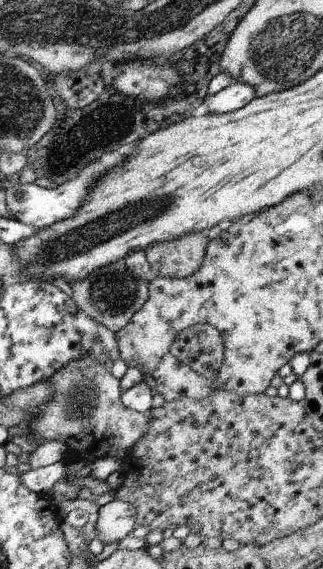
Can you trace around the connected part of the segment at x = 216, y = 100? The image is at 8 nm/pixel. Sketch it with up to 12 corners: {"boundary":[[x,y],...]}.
{"boundary":[[234,82],[200,102],[208,114],[226,114],[248,104],[252,86]]}

